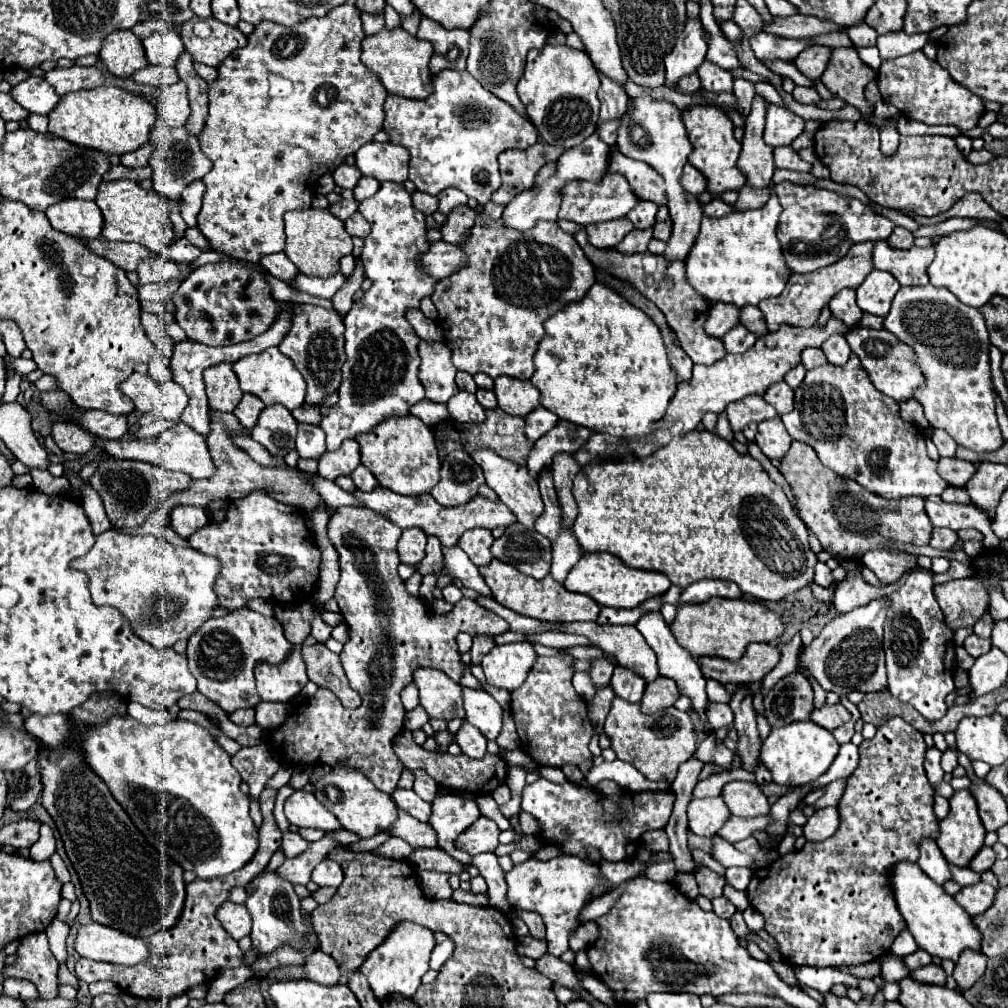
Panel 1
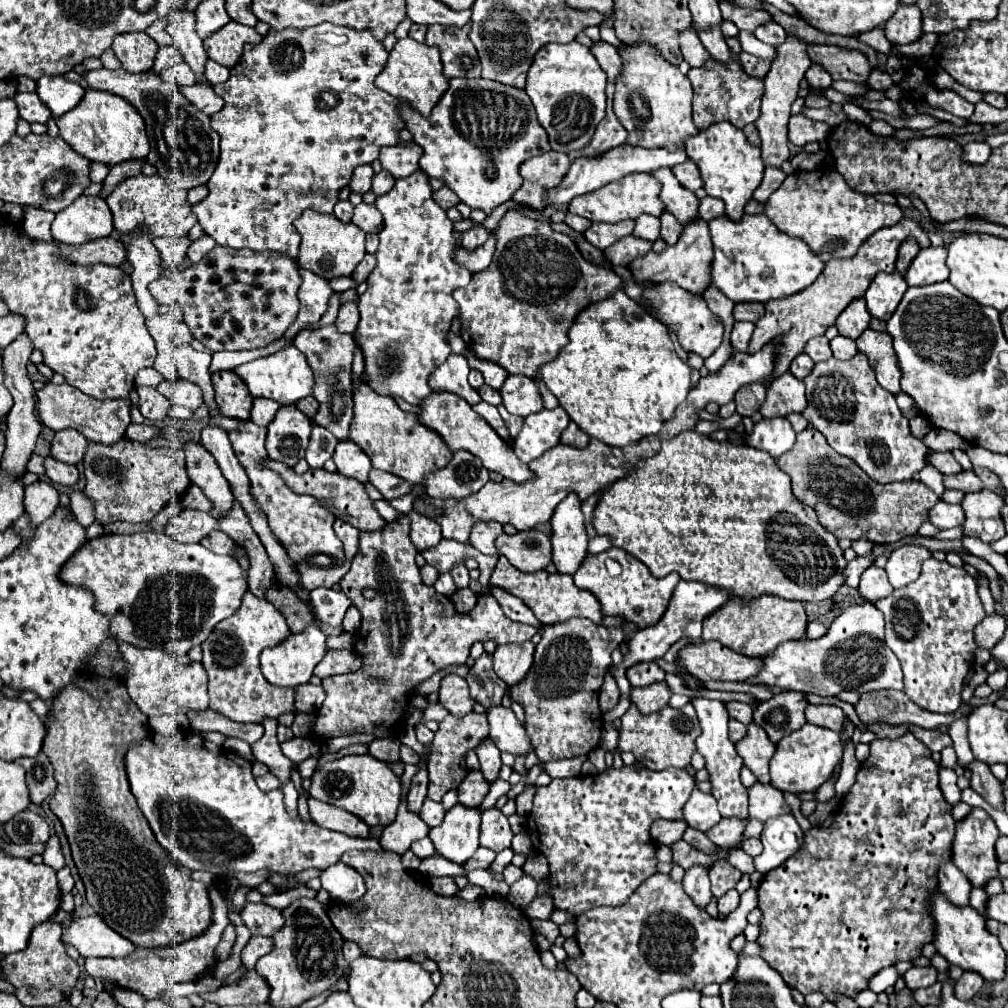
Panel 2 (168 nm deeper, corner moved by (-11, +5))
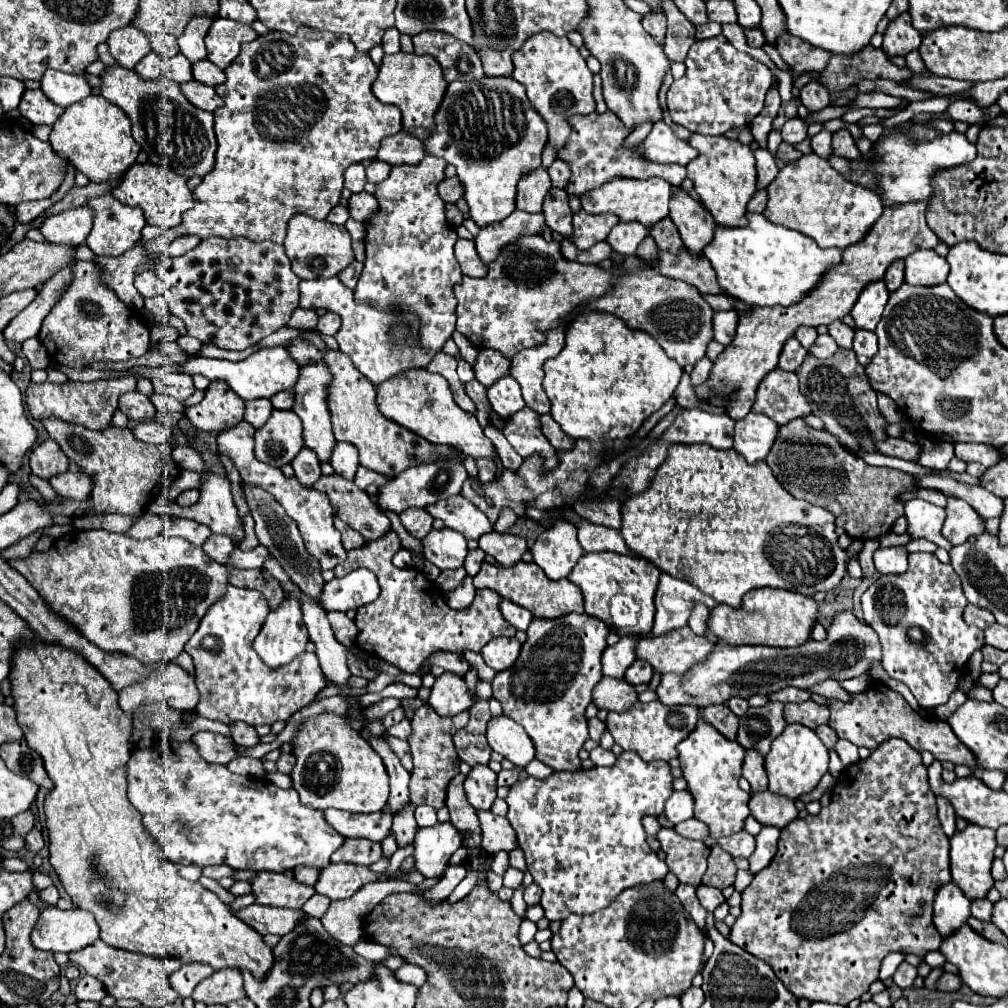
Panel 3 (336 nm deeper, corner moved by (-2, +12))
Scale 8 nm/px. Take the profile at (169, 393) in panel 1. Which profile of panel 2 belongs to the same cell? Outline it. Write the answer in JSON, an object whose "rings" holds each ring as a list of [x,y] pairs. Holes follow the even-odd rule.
{"rings":[[[176,380],[174,382],[174,396],[172,402],[190,410],[196,410],[202,406],[202,392],[196,384],[188,382],[188,380]]]}

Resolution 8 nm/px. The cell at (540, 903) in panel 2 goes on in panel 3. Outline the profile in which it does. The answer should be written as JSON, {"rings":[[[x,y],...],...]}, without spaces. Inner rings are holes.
{"rings":[[[531,883],[529,887],[525,887],[523,897],[525,897],[525,903],[527,903],[527,905],[537,905],[539,899],[541,899],[541,887],[535,885],[535,883]]]}

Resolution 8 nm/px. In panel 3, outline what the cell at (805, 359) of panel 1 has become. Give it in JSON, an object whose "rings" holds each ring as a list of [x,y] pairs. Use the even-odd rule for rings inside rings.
{"rings":[[[799,327],[799,329],[795,331],[795,337],[797,337],[799,343],[807,349],[807,347],[811,347],[811,345],[815,343],[815,339],[817,339],[817,331],[815,331],[813,327]]]}

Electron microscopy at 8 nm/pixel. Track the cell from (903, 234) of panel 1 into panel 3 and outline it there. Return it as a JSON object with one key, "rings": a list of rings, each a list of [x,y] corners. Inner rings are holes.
{"rings":[[[895,261],[887,269],[883,281],[885,281],[887,291],[897,291],[897,287],[901,287],[901,283],[903,283],[903,261]]]}

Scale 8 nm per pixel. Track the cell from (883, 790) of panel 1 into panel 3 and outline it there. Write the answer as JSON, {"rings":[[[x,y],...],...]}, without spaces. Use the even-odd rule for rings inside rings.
{"rings":[[[889,739],[887,743],[871,751],[871,757],[867,761],[859,761],[843,769],[843,773],[835,781],[831,803],[825,809],[821,809],[819,815],[807,815],[805,819],[795,819],[787,827],[781,829],[779,851],[773,857],[771,865],[759,871],[753,877],[751,885],[743,891],[741,915],[731,927],[729,941],[745,949],[747,953],[755,955],[757,959],[769,963],[773,971],[777,973],[777,977],[789,987],[789,991],[795,997],[805,997],[809,1001],[827,1001],[827,1003],[847,1005],[849,1001],[859,999],[865,991],[869,991],[869,985],[879,979],[881,961],[889,953],[899,951],[899,953],[913,953],[917,957],[925,957],[929,951],[937,951],[937,947],[941,945],[941,935],[933,927],[933,899],[935,899],[937,887],[943,887],[949,881],[951,881],[949,839],[941,831],[941,823],[937,819],[937,801],[929,789],[927,767],[921,763],[921,753],[913,751],[909,743],[905,743],[903,739]]]}

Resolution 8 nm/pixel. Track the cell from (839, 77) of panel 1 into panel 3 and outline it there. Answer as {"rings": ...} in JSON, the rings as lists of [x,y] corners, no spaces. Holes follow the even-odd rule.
{"rings":[[[781,33],[775,41],[775,47],[781,55],[781,59],[789,65],[791,79],[795,81],[801,73],[811,73],[811,71],[821,71],[827,67],[831,53],[819,47],[813,47],[789,33]]]}

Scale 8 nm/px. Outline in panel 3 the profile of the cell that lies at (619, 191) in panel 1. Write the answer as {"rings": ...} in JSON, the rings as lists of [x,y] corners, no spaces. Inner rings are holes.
{"rings":[[[613,179],[611,183],[605,183],[585,195],[581,195],[581,205],[587,213],[613,213],[621,221],[637,221],[643,227],[651,229],[661,219],[669,217],[669,199],[673,195],[673,187],[665,179]]]}

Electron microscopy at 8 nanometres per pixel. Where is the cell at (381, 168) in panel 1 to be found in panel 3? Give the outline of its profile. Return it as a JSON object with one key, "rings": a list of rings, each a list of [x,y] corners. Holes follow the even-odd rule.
{"rings":[[[399,131],[381,141],[379,159],[389,165],[419,165],[425,157],[425,145],[407,131]]]}

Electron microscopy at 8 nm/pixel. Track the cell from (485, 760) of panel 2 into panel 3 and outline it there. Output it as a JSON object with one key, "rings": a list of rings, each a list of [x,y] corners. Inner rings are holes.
{"rings":[[[477,765],[465,779],[465,795],[475,809],[491,809],[497,799],[497,775],[487,765]]]}

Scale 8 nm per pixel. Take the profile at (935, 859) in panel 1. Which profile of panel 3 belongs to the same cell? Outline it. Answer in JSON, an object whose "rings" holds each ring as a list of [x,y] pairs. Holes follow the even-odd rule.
{"rings":[[[947,883],[937,891],[933,923],[941,935],[949,935],[949,931],[955,931],[971,917],[971,901],[957,889],[959,887],[955,883]]]}

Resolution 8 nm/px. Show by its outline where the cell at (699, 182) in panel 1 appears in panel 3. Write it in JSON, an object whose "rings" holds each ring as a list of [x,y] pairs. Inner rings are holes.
{"rings":[[[595,111],[593,115],[573,117],[569,119],[569,125],[573,125],[573,133],[565,141],[565,147],[557,151],[557,159],[565,159],[571,169],[571,181],[567,187],[569,195],[585,195],[585,191],[597,189],[601,187],[601,183],[607,183],[609,179],[615,177],[625,179],[661,177],[675,187],[679,187],[681,181],[687,177],[687,171],[681,165],[659,165],[641,157],[637,145],[625,147],[625,139],[631,131],[625,131],[625,127],[621,127],[621,119],[617,119],[617,115],[613,115],[611,111],[605,113]]]}

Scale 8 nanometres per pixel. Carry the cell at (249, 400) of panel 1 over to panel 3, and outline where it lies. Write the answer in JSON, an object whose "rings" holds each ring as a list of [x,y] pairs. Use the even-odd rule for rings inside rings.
{"rings":[[[255,399],[245,403],[245,421],[251,423],[255,429],[263,427],[273,411],[273,405],[269,399]]]}

